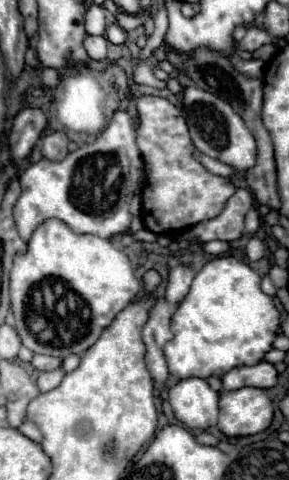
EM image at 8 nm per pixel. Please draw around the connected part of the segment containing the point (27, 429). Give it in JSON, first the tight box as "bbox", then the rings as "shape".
{"bbox":[18,420,42,442],"shape":[[[30,420],[22,422],[22,424],[18,426],[18,430],[20,430],[24,436],[28,436],[30,440],[34,440],[34,442],[40,442],[40,440],[42,440],[42,434],[40,434],[38,426],[36,426],[34,422],[30,422]]]}

